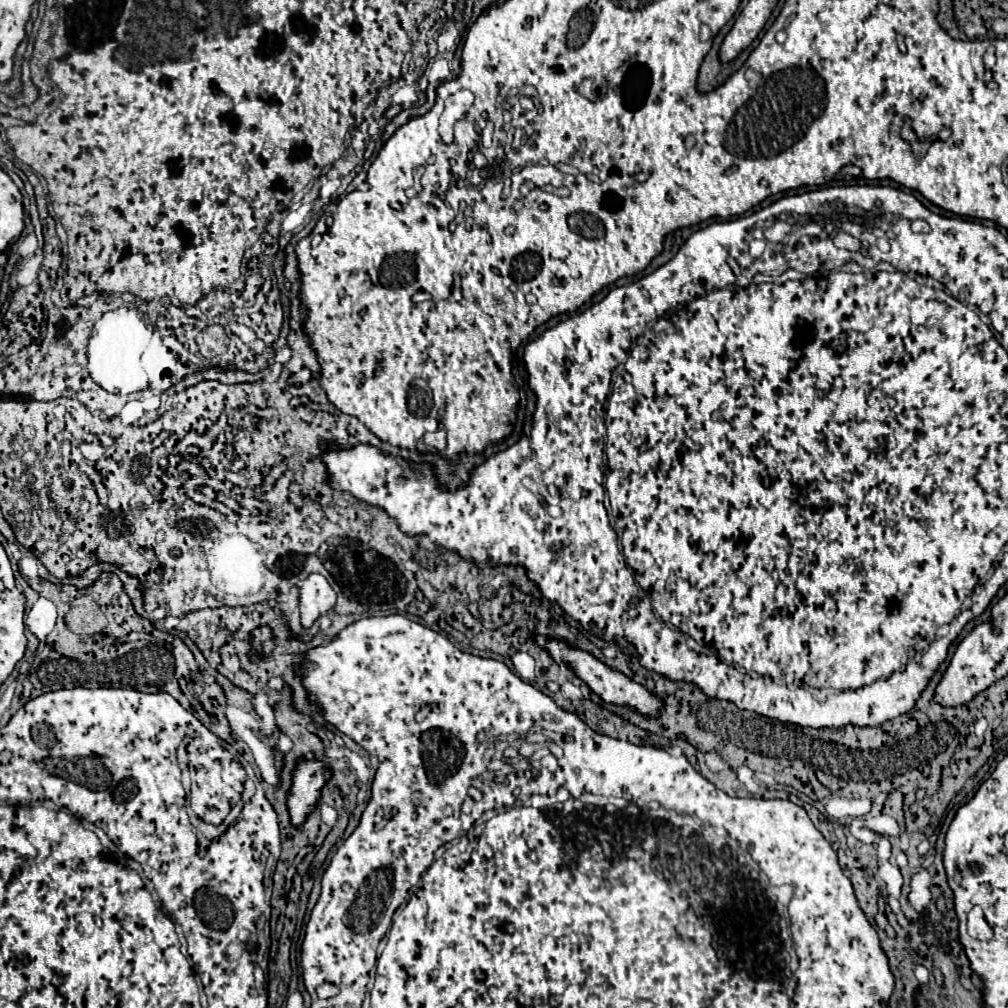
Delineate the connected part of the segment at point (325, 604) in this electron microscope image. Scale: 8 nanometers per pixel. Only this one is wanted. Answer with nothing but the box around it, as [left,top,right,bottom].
[301,574,335,630]

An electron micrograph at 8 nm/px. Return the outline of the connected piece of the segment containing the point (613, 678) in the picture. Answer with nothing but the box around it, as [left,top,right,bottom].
[539,636,659,716]

